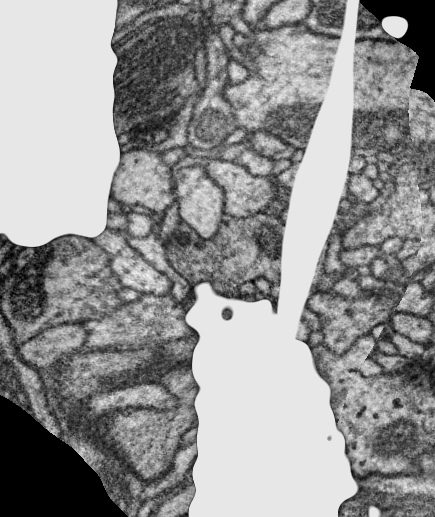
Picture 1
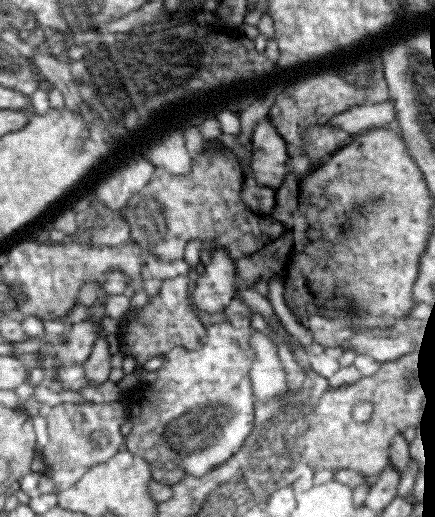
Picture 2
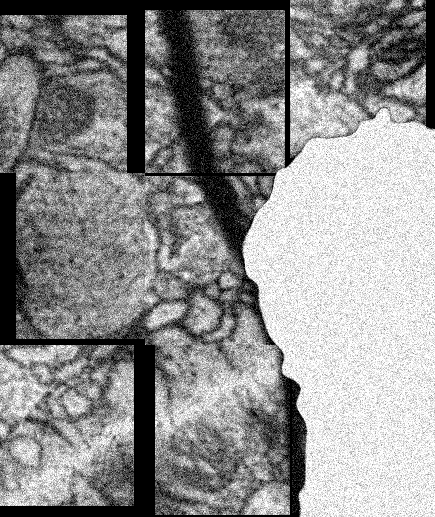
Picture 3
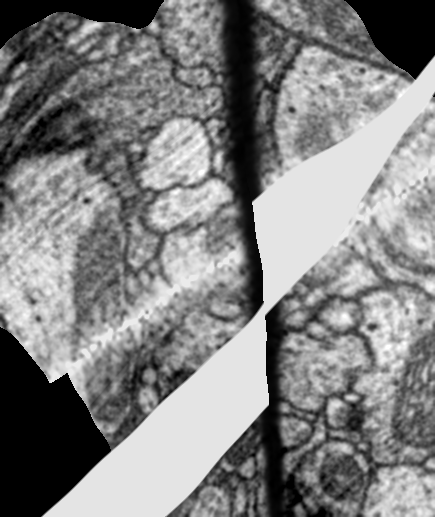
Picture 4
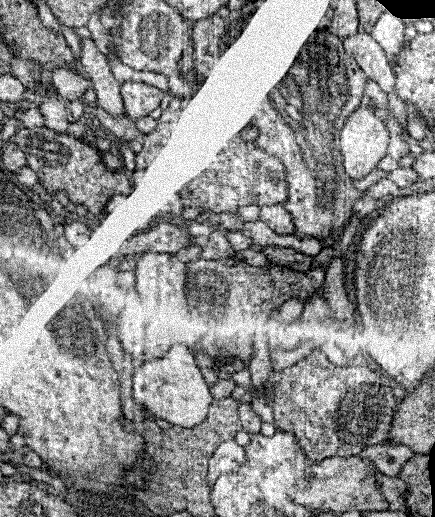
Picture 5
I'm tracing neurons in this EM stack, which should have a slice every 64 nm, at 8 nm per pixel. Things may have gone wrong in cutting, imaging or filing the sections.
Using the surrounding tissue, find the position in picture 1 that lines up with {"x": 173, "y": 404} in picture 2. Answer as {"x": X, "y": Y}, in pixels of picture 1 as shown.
{"x": 390, "y": 409}

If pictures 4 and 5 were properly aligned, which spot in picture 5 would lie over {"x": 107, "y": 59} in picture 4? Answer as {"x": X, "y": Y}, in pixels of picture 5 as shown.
{"x": 170, "y": 506}

